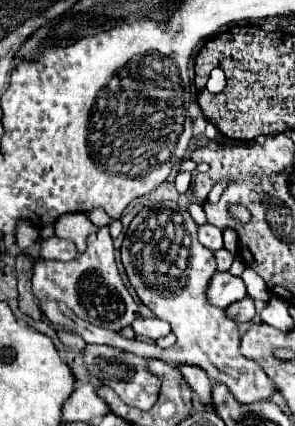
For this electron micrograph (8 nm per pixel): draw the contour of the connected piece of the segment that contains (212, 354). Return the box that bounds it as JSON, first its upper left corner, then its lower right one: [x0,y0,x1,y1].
[121,205,275,403]

